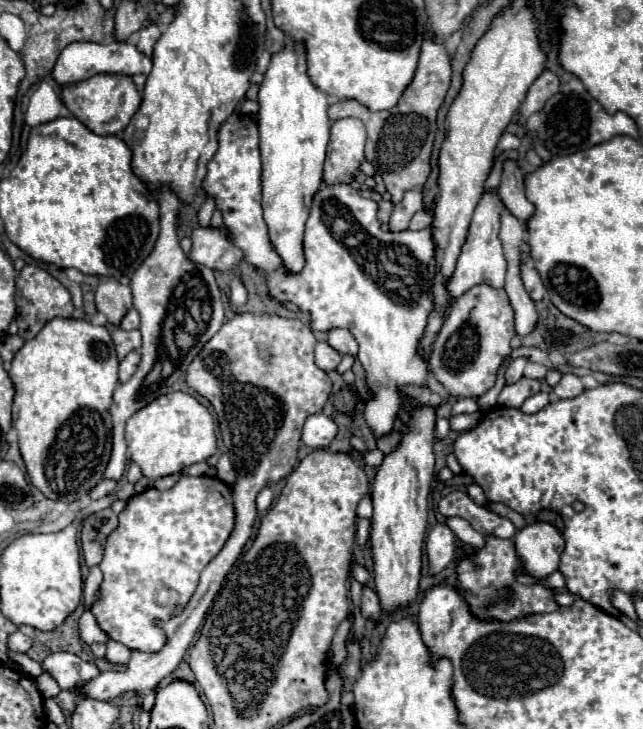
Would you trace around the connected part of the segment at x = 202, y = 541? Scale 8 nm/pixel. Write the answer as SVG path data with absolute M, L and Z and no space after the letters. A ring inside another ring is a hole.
M182 476L174 488L168 492L160 492L156 488L148 488L136 496L132 496L126 508L120 512L118 528L108 536L104 546L104 556L100 562L100 570L104 580L100 584L100 596L92 604L92 614L96 616L98 626L116 642L128 646L130 650L140 652L158 652L164 646L164 630L156 624L156 620L170 620L180 614L188 600L192 598L198 576L204 566L222 550L234 528L234 506L232 506L232 490L218 478L210 476ZM166 588L166 604L158 600L162 590Z

